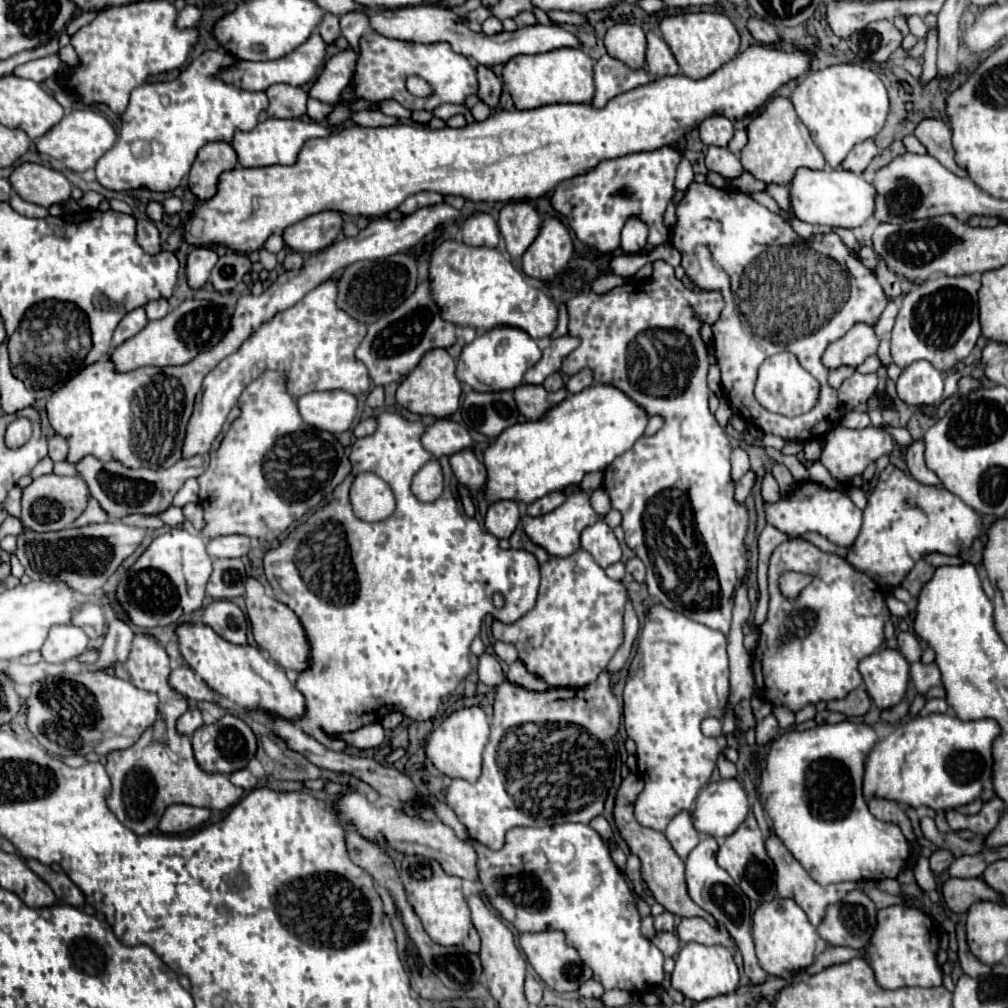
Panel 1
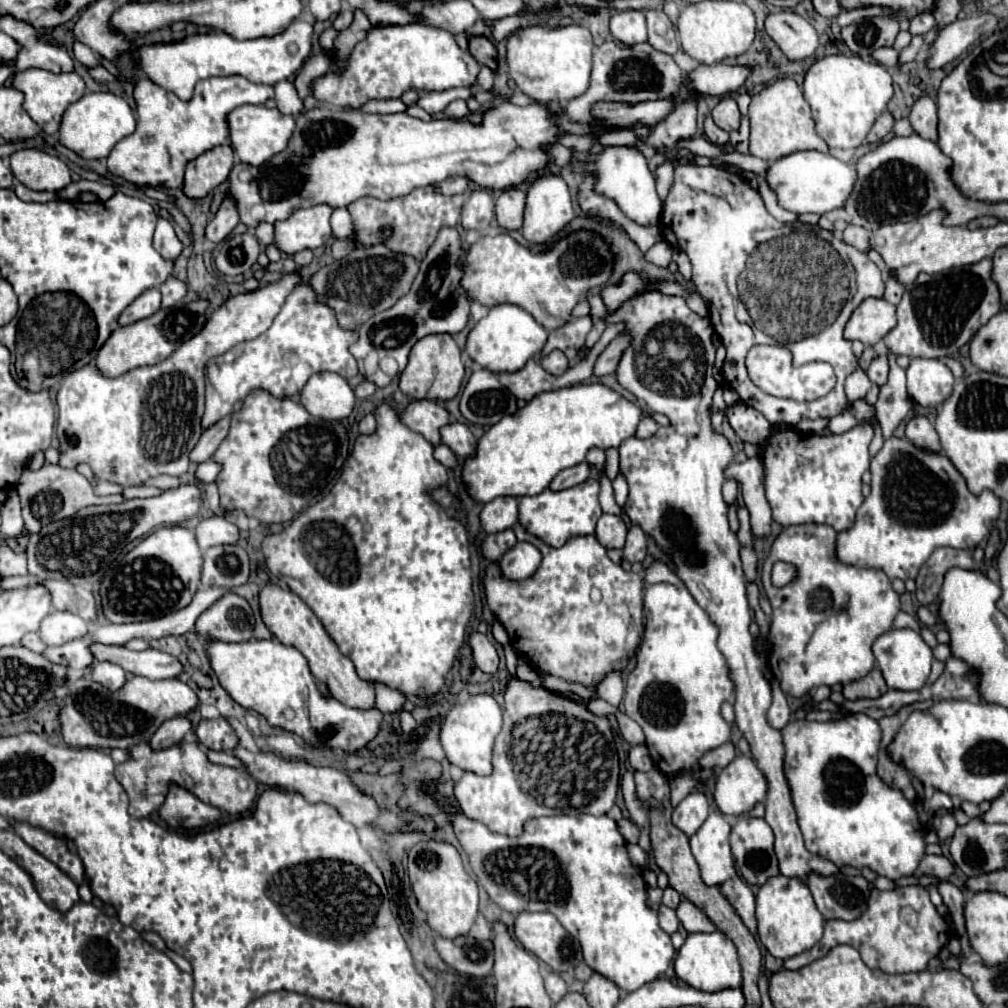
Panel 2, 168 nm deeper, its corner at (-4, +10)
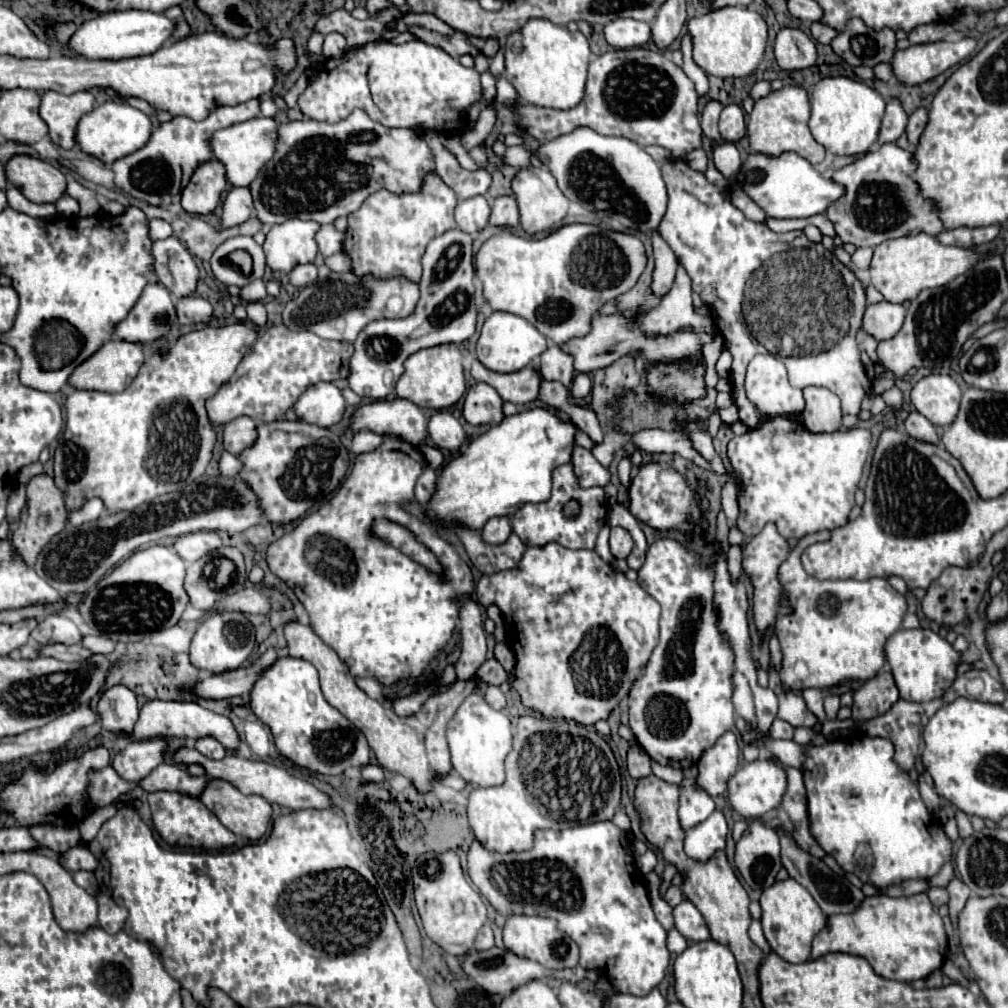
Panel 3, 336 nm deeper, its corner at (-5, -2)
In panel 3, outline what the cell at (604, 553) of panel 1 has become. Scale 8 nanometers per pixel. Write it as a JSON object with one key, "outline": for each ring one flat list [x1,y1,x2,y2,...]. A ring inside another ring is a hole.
{"outline":[[612,528,610,532,610,550,616,558,626,558,630,554,630,550,634,548,634,540,630,536,628,530,624,528]]}

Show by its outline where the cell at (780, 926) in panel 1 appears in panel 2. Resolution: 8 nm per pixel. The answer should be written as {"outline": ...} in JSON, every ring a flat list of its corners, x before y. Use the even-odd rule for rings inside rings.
{"outline":[[779,874,777,878,771,878,769,882,765,882,765,886,759,888,757,892,759,940,771,956,787,960,805,950,811,950,821,940,823,926,825,918,817,910,805,882,797,878,785,878]]}

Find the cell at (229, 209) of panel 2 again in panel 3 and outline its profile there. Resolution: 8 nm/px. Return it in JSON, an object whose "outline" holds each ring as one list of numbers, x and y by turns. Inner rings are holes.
{"outline":[[248,186,232,188,224,200,224,214,222,214,222,226,236,226,250,218,254,210,252,194]]}

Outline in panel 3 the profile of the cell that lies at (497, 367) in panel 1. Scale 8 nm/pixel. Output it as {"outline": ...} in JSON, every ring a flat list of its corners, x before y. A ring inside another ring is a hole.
{"outline":[[492,312,482,326,476,354,478,354,478,360,494,372,514,372,528,366,546,348,548,348,546,338,528,320,510,312]]}

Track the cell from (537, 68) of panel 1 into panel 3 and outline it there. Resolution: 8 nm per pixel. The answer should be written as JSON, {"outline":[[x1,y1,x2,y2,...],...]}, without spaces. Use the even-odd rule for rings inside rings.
{"outline":[[532,18,522,26,522,30,508,36,504,44,504,60,504,76,524,102,542,108,568,110,582,100,590,46,580,30,570,32,568,28,556,26,550,20]]}

